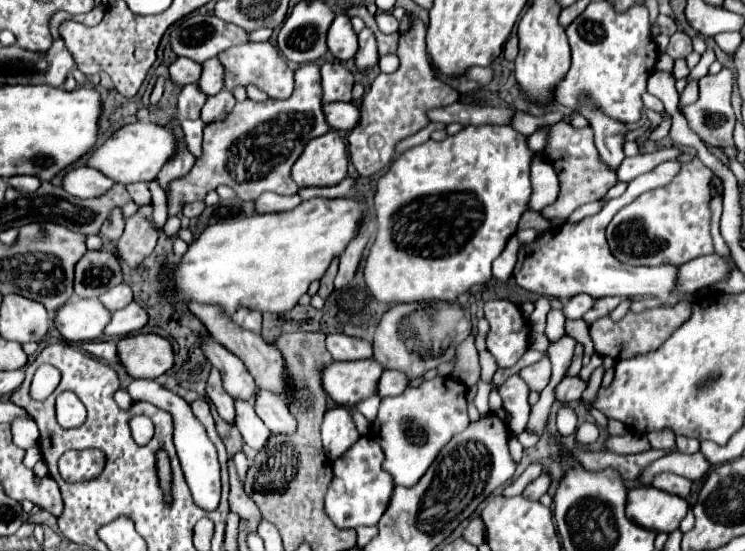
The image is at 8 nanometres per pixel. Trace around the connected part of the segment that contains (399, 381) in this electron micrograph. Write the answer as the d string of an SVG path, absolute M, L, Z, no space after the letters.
M384 370L382 376L380 376L380 382L378 382L378 390L376 394L380 398L386 398L386 396L398 396L406 390L408 386L408 380L402 372L398 370Z

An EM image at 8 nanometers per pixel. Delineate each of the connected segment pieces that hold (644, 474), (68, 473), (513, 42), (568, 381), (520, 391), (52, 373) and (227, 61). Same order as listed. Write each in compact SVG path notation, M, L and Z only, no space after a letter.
M672 452L672 454L666 454L664 458L654 460L650 466L646 466L640 472L638 482L648 486L656 474L664 474L664 472L680 474L680 476L692 478L692 480L700 480L708 472L708 468L710 468L710 464L704 460L704 456L700 452L694 454L694 456Z
M70 450L58 460L61 477L68 482L86 482L98 478L106 456L100 450Z
M512 34L512 36L508 38L508 42L504 44L504 58L506 58L508 62L514 62L516 54L518 54L518 38L516 38L516 34Z
M566 376L558 388L556 388L556 400L560 400L562 404L570 404L582 398L584 390L588 388L588 382L584 382L578 376Z
M518 376L508 378L500 388L498 394L504 400L504 408L510 414L510 422L508 426L511 428L514 436L522 434L528 424L528 416L530 416L530 404L528 404L528 394L530 388L526 386L526 382Z
M40 364L36 368L32 386L30 386L30 396L34 400L46 400L56 386L60 384L60 372L52 364Z
M246 42L240 46L232 46L224 50L224 54L218 56L224 64L224 84L228 90L232 90L236 84L248 86L254 84L260 90L264 90L270 98L286 100L292 94L294 88L294 72L288 68L288 62L278 54L278 50L270 42Z

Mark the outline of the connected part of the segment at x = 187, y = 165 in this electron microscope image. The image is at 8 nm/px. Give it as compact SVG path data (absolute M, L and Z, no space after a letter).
M172 118L172 120L168 122L168 128L174 132L174 138L176 138L178 148L176 148L174 156L170 158L170 162L166 162L166 166L164 166L164 168L160 170L160 174L158 174L158 182L160 182L160 186L162 186L164 190L166 190L166 186L168 186L172 180L184 176L184 174L192 168L192 164L194 164L194 160L196 160L196 158L190 154L188 146L186 146L180 120L178 120L178 118Z

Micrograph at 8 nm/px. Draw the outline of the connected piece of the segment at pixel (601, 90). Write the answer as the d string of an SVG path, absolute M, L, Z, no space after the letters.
M590 2L566 28L566 34L572 50L572 66L556 88L556 102L576 112L584 102L592 102L592 106L604 110L610 118L624 124L638 122L644 108L642 94L646 92L646 80L660 56L650 34L648 8L632 6L616 14L608 2Z

